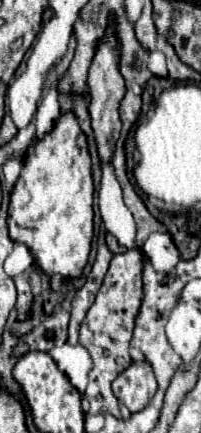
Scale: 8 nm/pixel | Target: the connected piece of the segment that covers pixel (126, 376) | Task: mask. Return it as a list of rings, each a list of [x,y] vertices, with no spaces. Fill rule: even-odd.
[[[147,360],[133,362],[113,382],[115,396],[119,398],[119,402],[123,402],[129,408],[129,412],[139,412],[141,408],[145,408],[155,390],[157,390],[157,380]]]

